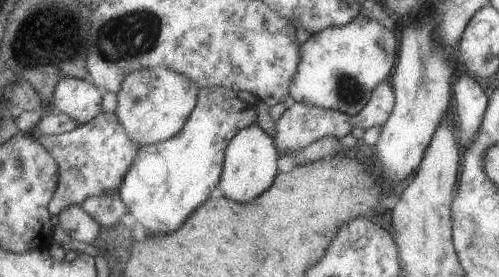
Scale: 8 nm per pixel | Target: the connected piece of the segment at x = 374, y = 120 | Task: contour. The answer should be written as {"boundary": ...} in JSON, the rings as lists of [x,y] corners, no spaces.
{"boundary":[[[388,79],[382,80],[365,110],[353,116],[354,126],[362,128],[364,131],[381,127],[389,120],[395,100],[392,82]]]}

